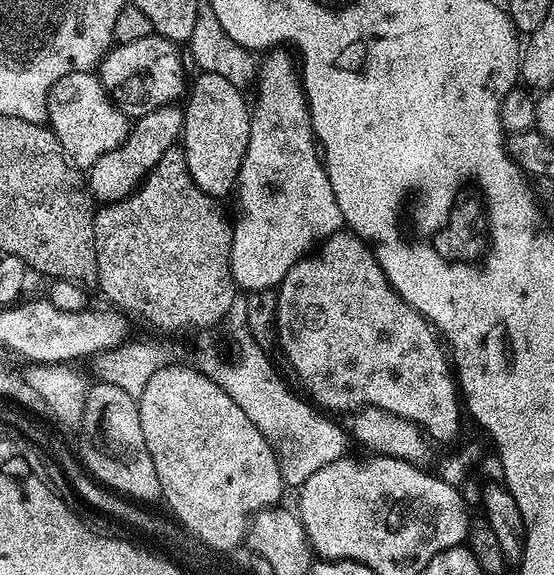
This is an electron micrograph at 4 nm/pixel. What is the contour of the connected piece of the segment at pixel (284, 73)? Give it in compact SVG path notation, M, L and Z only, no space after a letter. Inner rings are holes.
M287 49L268 50L258 64L259 88L255 91L255 99L253 95L249 145L239 170L239 220L234 220L231 233L231 272L236 284L242 290L244 287L247 293L278 288L298 259L344 226L343 214L337 205L333 185L329 185L327 169L317 146L300 68L296 60L295 63L291 60L290 53L283 50Z

